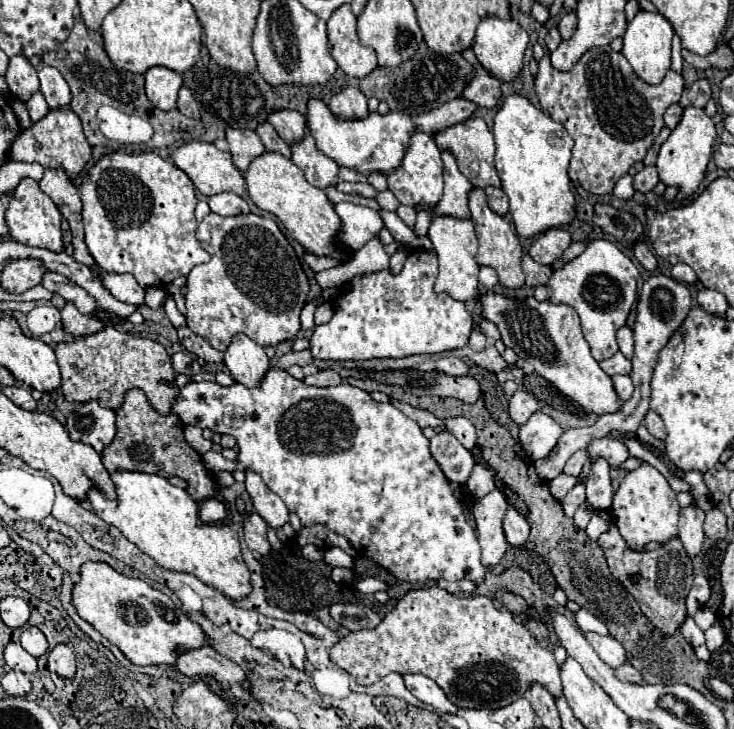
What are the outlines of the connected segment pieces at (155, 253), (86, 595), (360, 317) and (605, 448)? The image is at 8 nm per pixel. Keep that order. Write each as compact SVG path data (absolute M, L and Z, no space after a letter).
M107 153L89 169L79 193L83 201L85 243L95 263L107 273L131 273L141 287L165 287L177 277L187 277L195 265L211 259L195 239L195 185L169 159L163 159L157 153Z
M83 563L71 597L79 617L91 623L109 643L117 645L135 665L175 665L179 651L201 647L207 641L203 629L189 621L165 593L141 579L117 573L107 563Z
M415 249L409 253L407 261L405 261L405 267L399 275L393 275L389 269L385 271L377 271L377 273L369 273L369 275L355 275L347 287L341 287L341 295L337 295L337 299L333 301L334 315L331 317L329 323L325 325L319 325L315 327L315 333L311 337L311 353L313 357L322 360L369 360L375 358L403 358L409 357L409 355L419 355L419 353L441 353L441 351L451 351L451 349L459 349L459 347L465 347L469 343L469 335L473 331L473 317L471 313L465 309L465 303L463 301L455 301L451 295L435 295L433 291L433 285L435 285L435 279L437 279L437 255L435 253L429 253L429 251L421 251L421 249Z
M613 437L593 439L593 441L585 447L585 451L587 451L587 463L585 463L583 471L581 472L580 476L582 477L589 475L591 465L593 465L599 457L605 459L611 467L617 467L619 463L623 463L623 461L629 457L627 447L623 445L623 441L613 439Z

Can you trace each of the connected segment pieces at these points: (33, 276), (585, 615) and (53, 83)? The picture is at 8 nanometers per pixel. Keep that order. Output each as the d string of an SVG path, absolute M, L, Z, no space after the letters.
M17 259L11 261L1 273L1 287L9 293L23 293L41 283L45 267L39 259Z
M579 609L579 611L575 613L575 621L577 621L577 627L579 627L583 633L595 631L595 633L599 633L599 635L609 635L607 625L605 625L601 619L597 619L595 615L591 615L587 609Z
M43 65L39 69L39 81L41 81L41 93L45 95L51 109L57 109L61 105L69 105L69 101L71 101L69 85L55 67Z

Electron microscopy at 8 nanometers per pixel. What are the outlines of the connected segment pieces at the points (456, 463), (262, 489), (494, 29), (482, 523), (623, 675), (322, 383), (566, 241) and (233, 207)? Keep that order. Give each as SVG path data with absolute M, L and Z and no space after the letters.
M441 431L431 439L431 453L449 481L467 481L475 459L449 431Z
M245 469L245 487L253 499L255 511L267 521L267 525L277 529L289 521L289 509L283 499L275 495L253 469Z
M491 15L491 17L485 17L477 27L473 51L475 51L475 57L479 59L479 63L493 77L497 77L501 81L511 81L523 67L523 53L525 53L527 43L529 43L529 37L527 37L525 29L517 21L499 19L499 17Z
M493 489L473 505L473 517L477 525L477 539L481 545L481 563L485 567L497 565L507 549L505 533L501 527L507 509L507 499L499 489Z
M625 661L621 667L615 669L615 675L621 679L621 681L627 681L627 683L637 683L637 685L643 685L643 675L629 663Z
M325 369L325 371L319 371L315 375L307 375L303 379L303 383L305 385L313 385L313 387L331 387L331 385L339 385L341 377L333 369Z
M547 229L539 233L529 249L533 261L541 265L551 265L561 253L571 245L571 235L565 229Z
M219 193L207 199L209 207L213 213L217 215L241 215L241 213L249 213L249 205L243 197L235 195L235 193Z

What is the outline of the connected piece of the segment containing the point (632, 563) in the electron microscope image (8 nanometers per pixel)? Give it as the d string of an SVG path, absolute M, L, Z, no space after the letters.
M611 521L609 531L605 531L599 537L599 545L603 547L607 555L607 565L611 567L611 573L625 585L625 589L635 597L641 611L649 617L649 621L659 627L665 635L673 635L673 631L683 623L685 619L685 597L693 583L693 565L691 559L679 541L679 537L669 539L661 547L653 551L637 551L629 549L623 537L619 535L617 526Z

